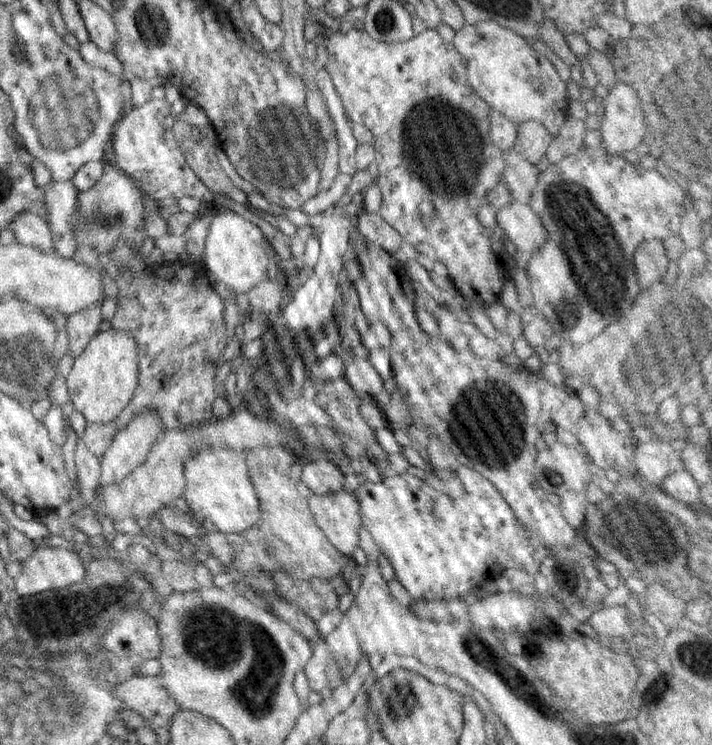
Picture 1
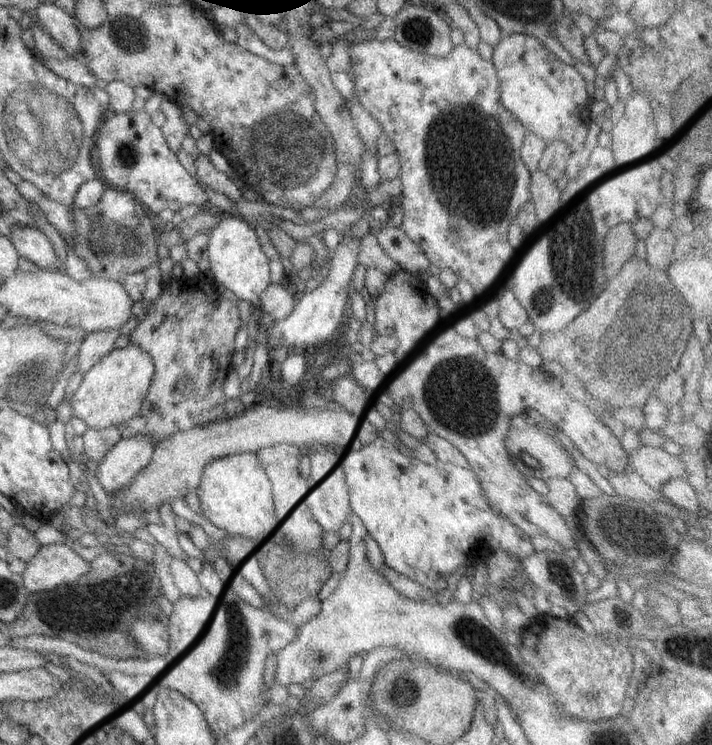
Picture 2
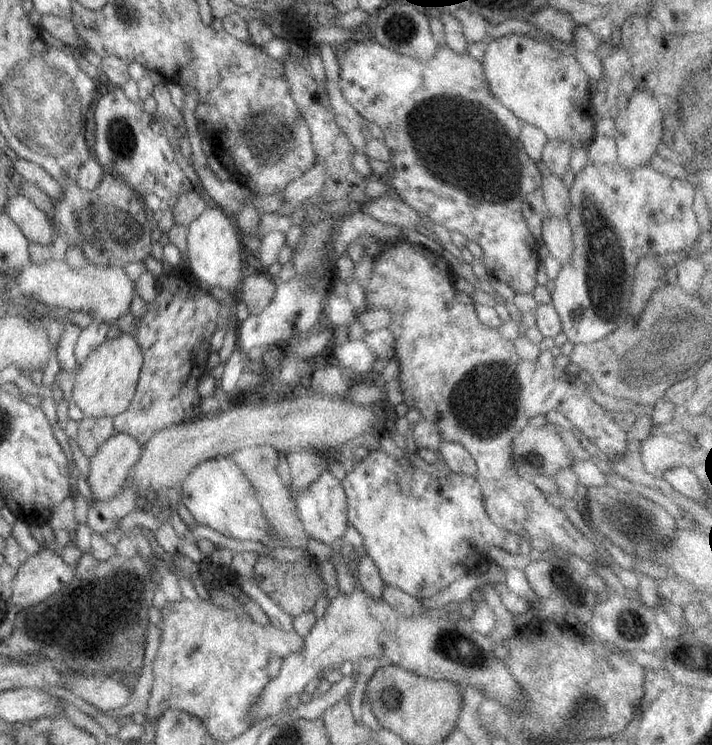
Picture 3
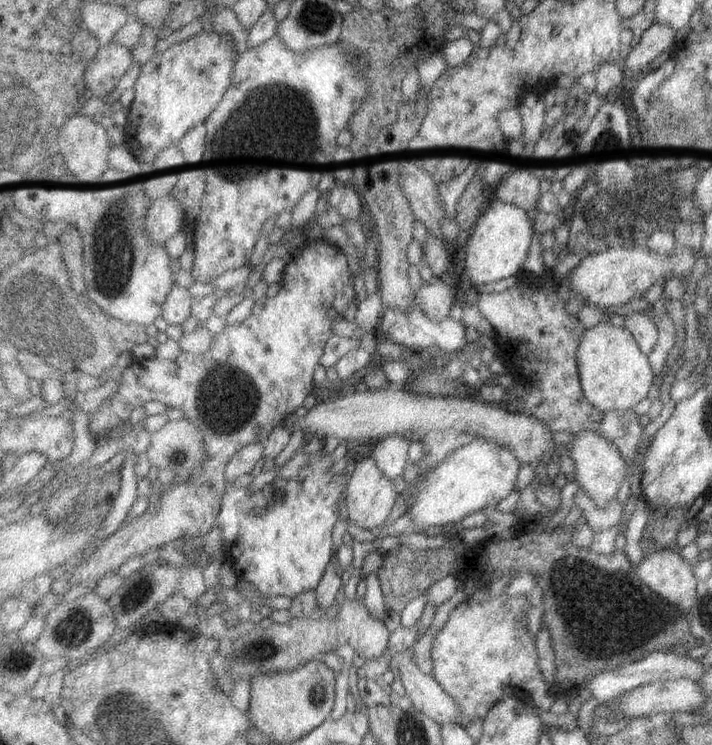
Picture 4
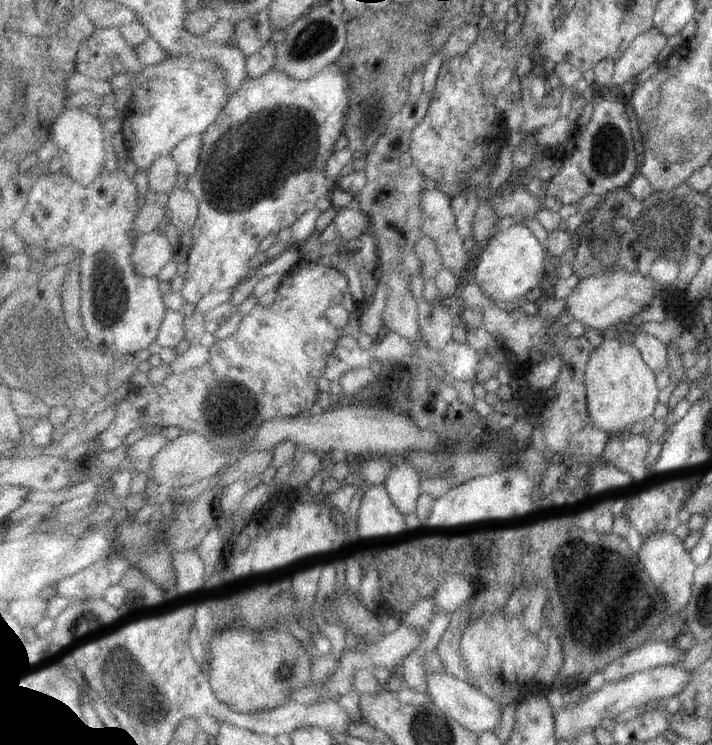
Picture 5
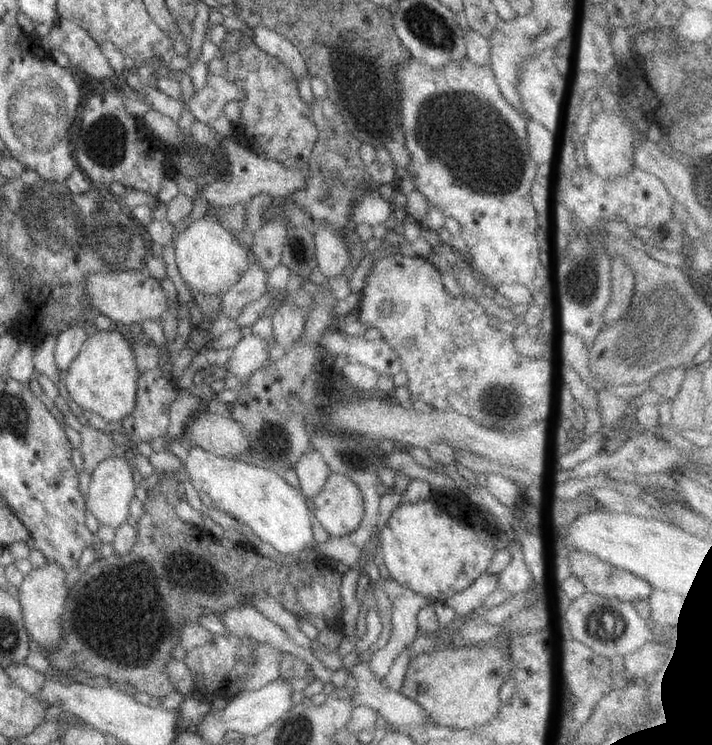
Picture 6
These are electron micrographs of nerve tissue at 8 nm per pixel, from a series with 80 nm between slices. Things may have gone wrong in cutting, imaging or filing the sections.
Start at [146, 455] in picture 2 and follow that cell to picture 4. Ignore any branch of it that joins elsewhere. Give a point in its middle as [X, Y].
[601, 466]

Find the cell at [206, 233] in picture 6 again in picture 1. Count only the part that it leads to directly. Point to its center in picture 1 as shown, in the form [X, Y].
[235, 253]

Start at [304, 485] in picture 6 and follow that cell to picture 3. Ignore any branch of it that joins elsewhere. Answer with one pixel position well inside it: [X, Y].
[304, 467]

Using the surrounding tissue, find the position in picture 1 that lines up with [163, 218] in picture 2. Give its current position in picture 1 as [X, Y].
[157, 204]

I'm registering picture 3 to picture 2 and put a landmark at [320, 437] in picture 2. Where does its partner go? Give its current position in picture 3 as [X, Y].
[303, 438]

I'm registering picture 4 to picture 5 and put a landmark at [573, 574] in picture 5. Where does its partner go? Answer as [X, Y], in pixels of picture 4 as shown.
[571, 587]

